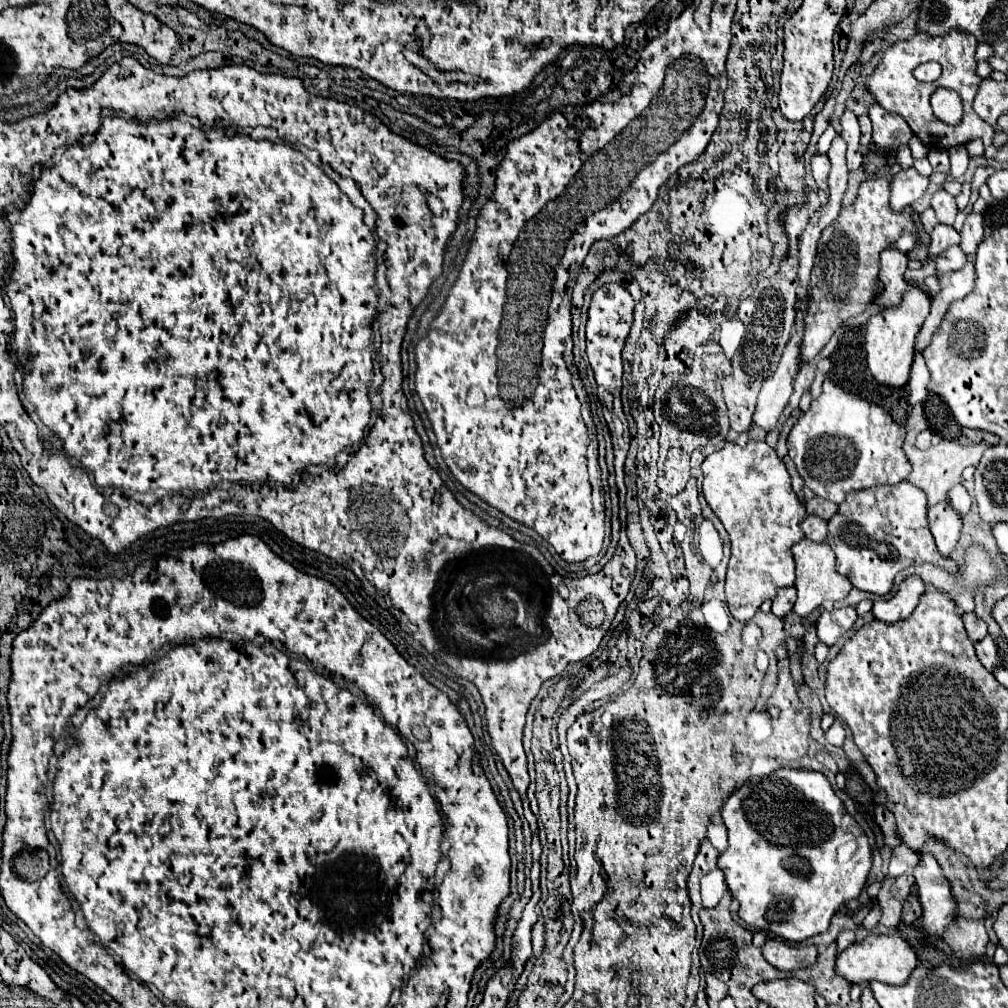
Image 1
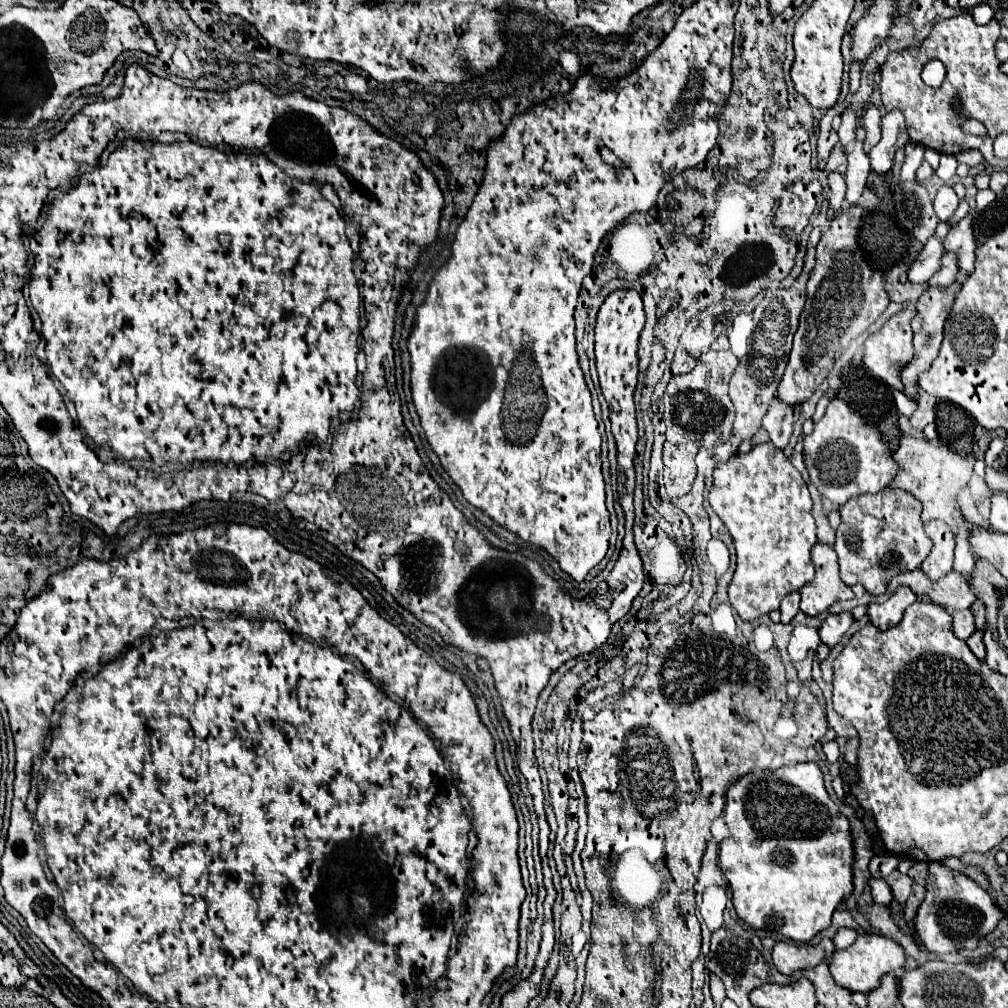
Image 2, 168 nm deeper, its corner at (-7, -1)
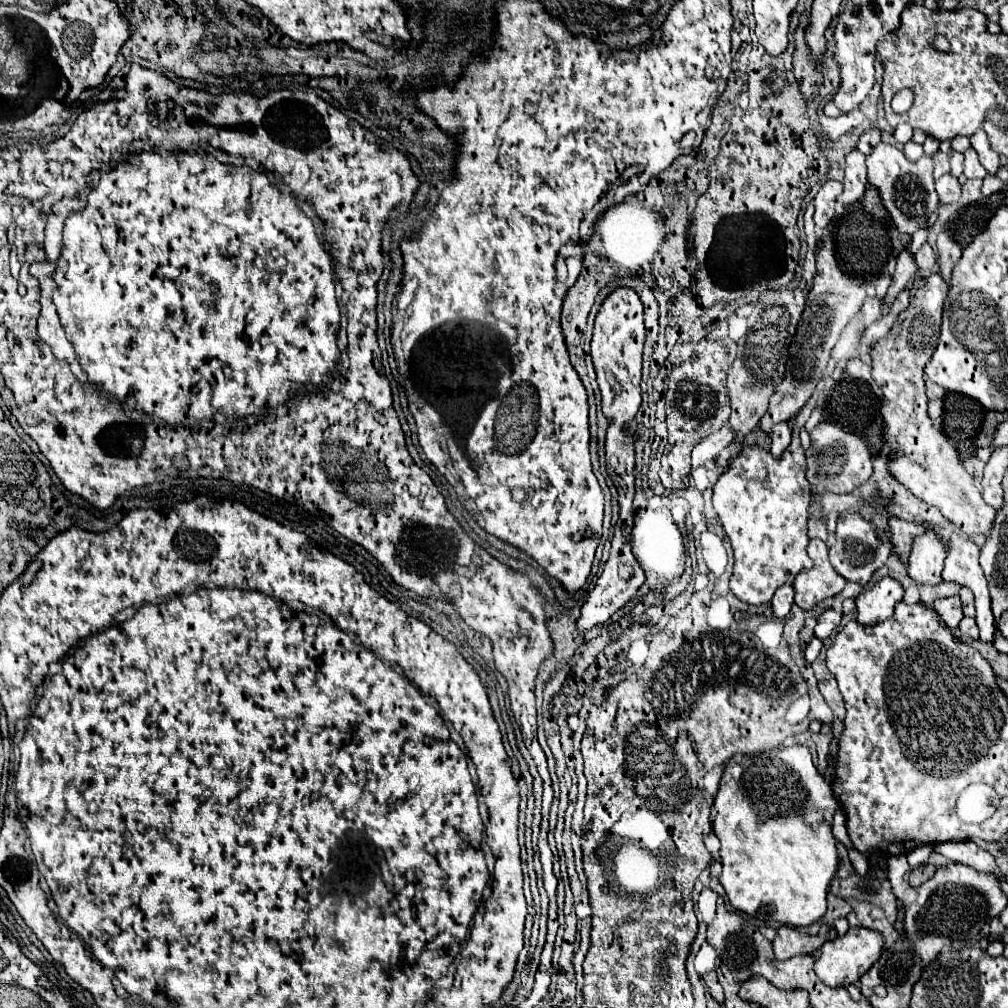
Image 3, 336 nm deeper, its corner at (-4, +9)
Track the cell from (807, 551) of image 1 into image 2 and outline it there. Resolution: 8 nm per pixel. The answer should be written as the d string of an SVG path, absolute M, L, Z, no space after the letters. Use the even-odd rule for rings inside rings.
M814 544L812 562L816 566L816 578L800 588L800 610L808 616L818 616L838 600L852 600L854 592L838 574L838 558L832 546Z

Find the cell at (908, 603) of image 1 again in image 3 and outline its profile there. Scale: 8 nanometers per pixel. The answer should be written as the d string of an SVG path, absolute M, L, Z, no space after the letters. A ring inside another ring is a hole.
M893 578L879 580L871 590L857 596L857 620L863 626L875 626L893 614L893 606L903 598L903 588Z

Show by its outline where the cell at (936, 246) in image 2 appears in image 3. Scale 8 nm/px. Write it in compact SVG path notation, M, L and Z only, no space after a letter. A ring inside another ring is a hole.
M901 252L897 256L897 268L895 268L895 274L893 274L893 282L885 294L885 302L881 306L881 312L883 314L889 314L889 304L893 302L893 298L909 284L909 280L917 274L917 266L913 262L913 256L909 252Z

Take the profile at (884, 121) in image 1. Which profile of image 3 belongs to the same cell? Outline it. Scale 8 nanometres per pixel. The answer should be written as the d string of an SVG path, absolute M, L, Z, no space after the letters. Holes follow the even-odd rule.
M877 144L867 156L867 170L869 170L869 184L879 190L881 202L891 214L893 224L903 234L913 234L919 230L927 218L937 212L939 198L935 192L935 180L933 177L933 155L924 154L915 164L909 162L903 154L903 150L891 146L891 144Z

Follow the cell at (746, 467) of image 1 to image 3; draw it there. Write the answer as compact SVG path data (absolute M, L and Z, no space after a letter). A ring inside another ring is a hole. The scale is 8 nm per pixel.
M751 446L729 464L727 472L719 476L713 486L713 508L721 520L721 526L731 542L735 566L731 576L731 592L747 604L765 604L771 602L775 590L783 584L791 584L801 570L811 568L811 558L807 556L807 508L811 504L811 486L805 478L805 468L793 462L791 452L787 450L781 460L775 460L771 452Z

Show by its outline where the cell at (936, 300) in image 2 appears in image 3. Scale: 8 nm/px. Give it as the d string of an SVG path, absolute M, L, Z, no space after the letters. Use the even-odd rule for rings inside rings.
M937 272L923 274L911 284L909 308L897 316L897 324L893 324L889 336L881 338L871 350L871 376L883 390L881 416L883 442L891 448L889 472L917 498L937 506L963 534L975 536L989 534L995 510L983 502L971 474L961 466L959 452L929 418L923 382L925 364L931 360L939 342L941 310L947 290L947 282Z

